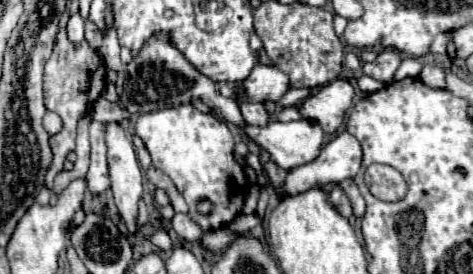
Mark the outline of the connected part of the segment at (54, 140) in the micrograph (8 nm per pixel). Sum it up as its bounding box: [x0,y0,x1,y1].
[44,31,106,189]

